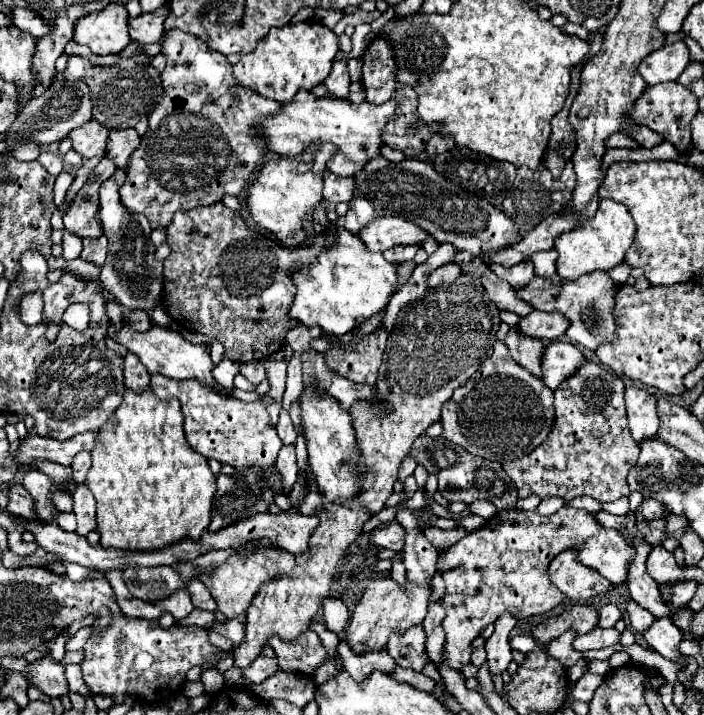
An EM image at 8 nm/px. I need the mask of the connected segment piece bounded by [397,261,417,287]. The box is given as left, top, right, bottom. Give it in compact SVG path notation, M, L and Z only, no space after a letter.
M405 261L397 267L397 275L399 275L399 287L403 287L403 283L407 283L407 279L411 277L411 271L417 267L415 261Z

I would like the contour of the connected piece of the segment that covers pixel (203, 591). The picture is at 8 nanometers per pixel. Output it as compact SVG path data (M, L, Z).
M191 579L191 583L187 583L187 591L191 593L191 601L197 609L205 609L205 611L217 611L217 603L211 597L209 589L199 581L199 579Z

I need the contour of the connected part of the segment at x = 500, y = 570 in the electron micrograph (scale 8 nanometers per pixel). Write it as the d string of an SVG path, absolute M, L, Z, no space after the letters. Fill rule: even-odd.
M569 505L561 507L557 513L553 513L549 517L543 517L537 511L511 509L511 511L495 513L477 531L467 533L459 543L451 545L439 557L439 563L437 563L437 567L441 569L441 575L445 579L445 585L447 585L445 595L441 599L441 603L445 605L443 627L445 627L445 635L447 635L443 663L447 663L453 669L461 669L463 665L467 665L471 651L473 651L471 641L475 637L479 637L481 631L489 623L495 623L503 611L509 611L517 619L525 619L525 617L533 617L533 615L543 615L543 613L555 609L557 605L561 605L565 595L561 595L559 589L549 581L549 575L547 575L549 563L561 551L583 545L585 539L595 535L599 529L601 529L601 525L593 519L593 515L589 511L573 509Z

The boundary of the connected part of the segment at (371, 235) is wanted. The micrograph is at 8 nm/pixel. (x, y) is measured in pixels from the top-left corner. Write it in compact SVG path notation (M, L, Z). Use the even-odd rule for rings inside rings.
M379 217L359 231L359 239L371 253L383 253L395 245L421 245L425 237L429 235L421 227L399 217Z

